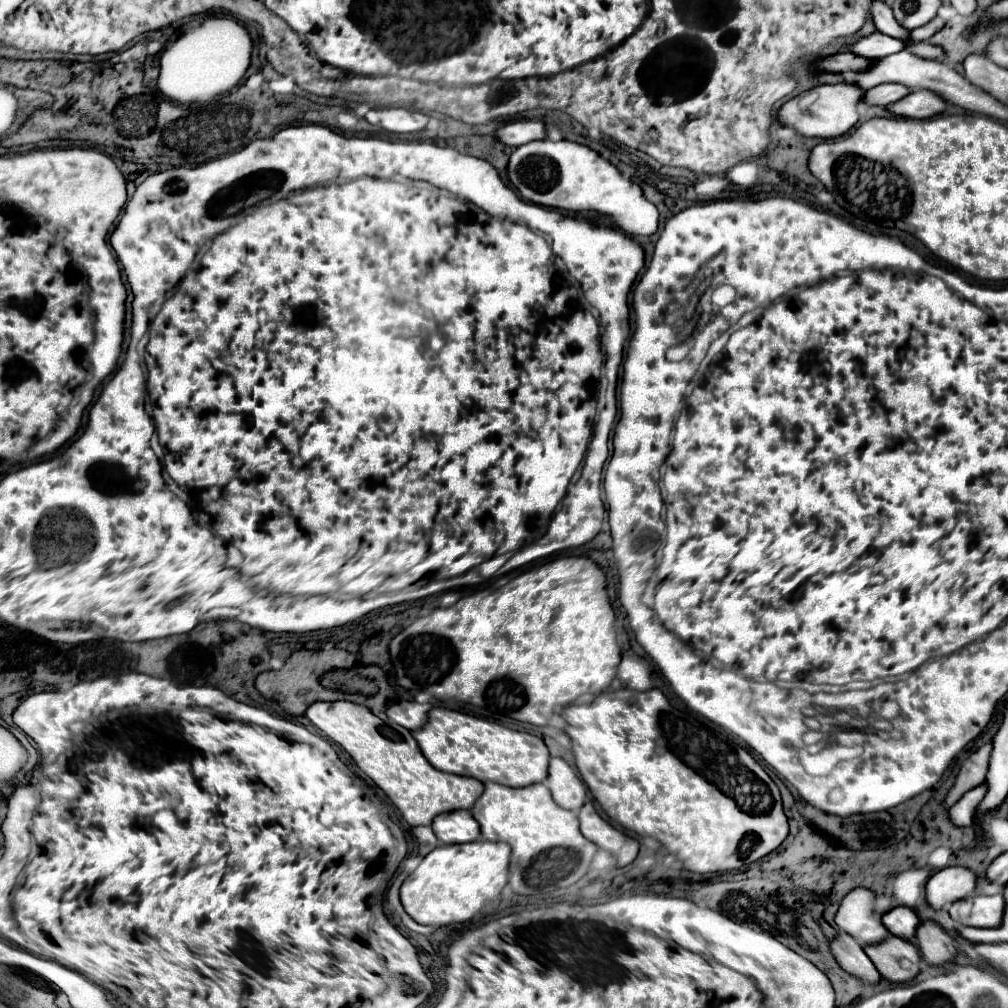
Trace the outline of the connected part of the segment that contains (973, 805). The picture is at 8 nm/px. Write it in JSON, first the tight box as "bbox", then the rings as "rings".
{"bbox":[950,782,986,826],"rings":[[[982,782],[980,786],[972,788],[970,792],[966,792],[952,808],[950,808],[950,818],[956,826],[970,826],[974,822],[974,814],[978,804],[982,802],[984,794],[986,794],[986,782]]]}

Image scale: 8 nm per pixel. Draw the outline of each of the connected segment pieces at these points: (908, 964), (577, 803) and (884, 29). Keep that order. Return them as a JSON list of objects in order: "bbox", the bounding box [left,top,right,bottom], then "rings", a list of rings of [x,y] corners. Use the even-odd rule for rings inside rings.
[{"bbox":[864,936,922,982],"rings":[[[888,936],[882,944],[864,946],[864,952],[874,960],[880,976],[890,982],[906,982],[912,980],[918,970],[922,956],[914,942],[906,942],[902,938]]]},{"bbox":[546,758,586,810],"rings":[[[550,758],[546,786],[554,802],[566,810],[580,810],[586,802],[586,786],[562,758]]]},{"bbox":[872,2,908,40],"rings":[[[874,2],[874,4],[872,4],[872,18],[874,18],[874,24],[876,24],[878,32],[888,34],[888,36],[894,36],[894,38],[908,40],[908,30],[902,28],[902,26],[894,20],[892,10],[890,10],[884,2]]]}]

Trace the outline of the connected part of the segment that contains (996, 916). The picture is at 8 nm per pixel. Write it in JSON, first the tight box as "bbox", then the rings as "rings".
{"bbox":[950,896,1004,928],"rings":[[[972,896],[958,900],[950,906],[950,916],[964,926],[976,928],[996,928],[1002,922],[1004,896]]]}

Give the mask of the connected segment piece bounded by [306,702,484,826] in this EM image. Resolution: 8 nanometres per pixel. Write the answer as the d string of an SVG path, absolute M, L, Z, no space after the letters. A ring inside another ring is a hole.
M314 702L306 710L306 718L354 758L358 768L386 792L410 826L428 826L442 812L470 810L484 790L484 784L476 778L444 774L432 768L406 728L386 726L366 706L354 702Z

